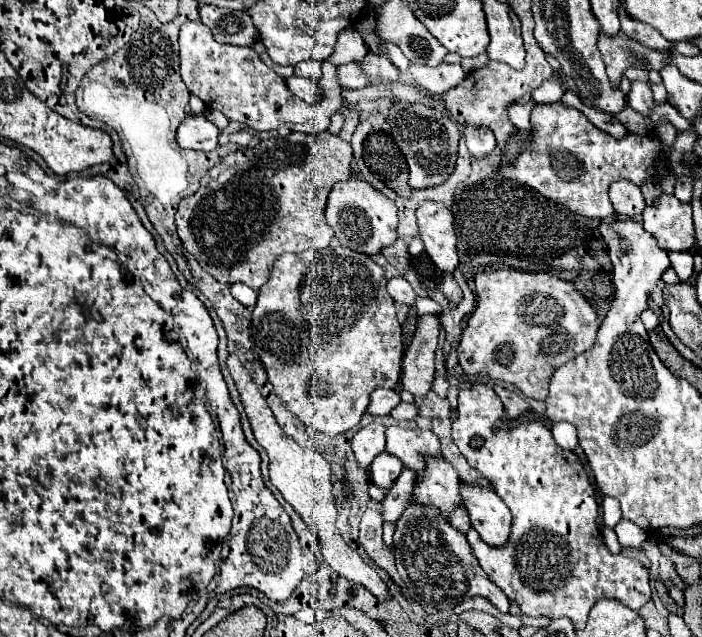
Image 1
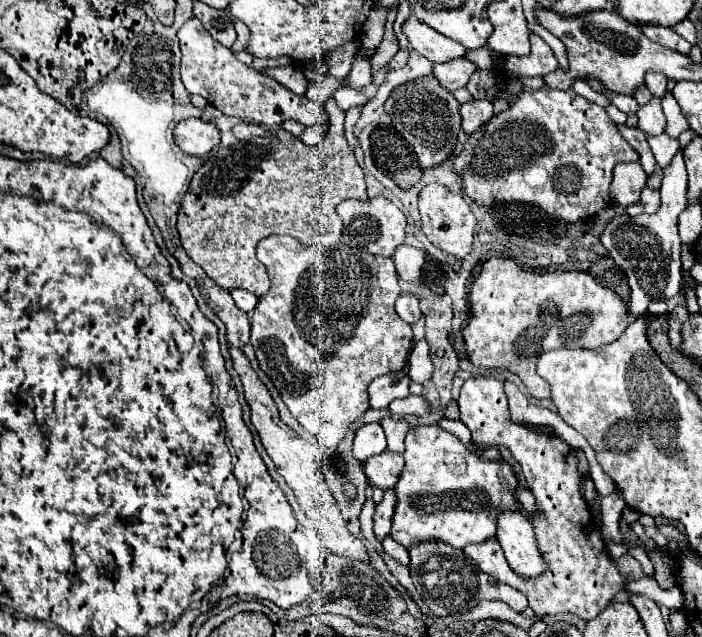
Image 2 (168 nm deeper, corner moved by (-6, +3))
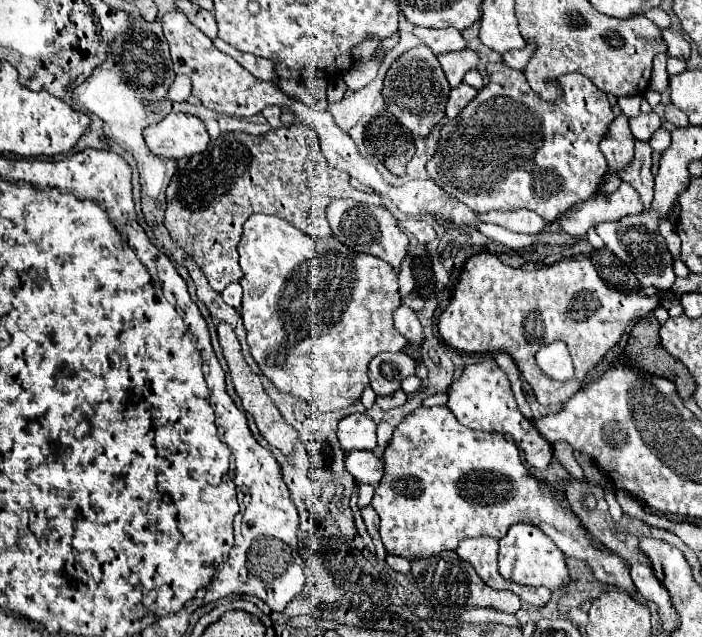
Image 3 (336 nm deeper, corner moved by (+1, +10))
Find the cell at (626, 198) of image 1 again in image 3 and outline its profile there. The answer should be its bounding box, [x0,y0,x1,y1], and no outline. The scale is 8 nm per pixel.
[600,115,634,175]

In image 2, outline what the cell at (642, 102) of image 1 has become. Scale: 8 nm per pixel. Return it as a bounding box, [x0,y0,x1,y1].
[637,98,665,136]

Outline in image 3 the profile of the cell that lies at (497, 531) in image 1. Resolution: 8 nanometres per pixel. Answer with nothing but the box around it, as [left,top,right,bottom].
[498,523,568,589]

